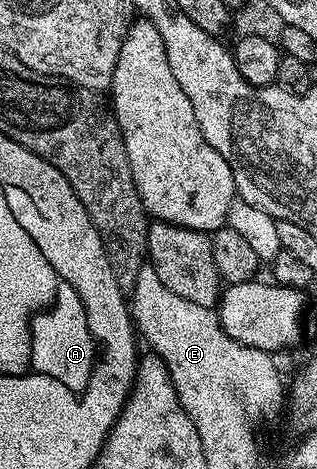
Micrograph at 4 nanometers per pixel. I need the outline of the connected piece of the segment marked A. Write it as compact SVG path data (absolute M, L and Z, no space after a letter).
M52 275L54 277L54 287L52 287L52 295L50 295L50 311L46 315L42 315L28 331L26 331L26 375L54 375L54 383L61 384L66 387L66 391L78 401L84 404L84 397L88 397L88 389L92 389L92 381L96 381L96 369L100 369L100 361L104 361L104 341L100 341L100 337L96 337L96 333L92 333L92 317L88 317L88 305L84 305L84 297L80 297L80 289L76 289L76 285L72 285L72 281L68 281L68 277L64 275Z

